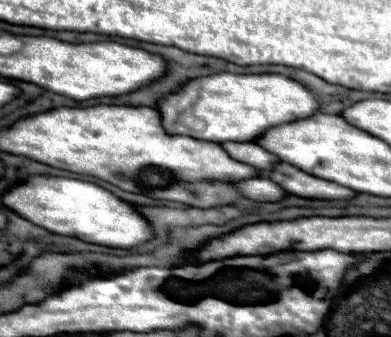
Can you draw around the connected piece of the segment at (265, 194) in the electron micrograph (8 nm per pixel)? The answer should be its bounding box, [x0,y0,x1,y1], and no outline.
[240,179,290,203]

